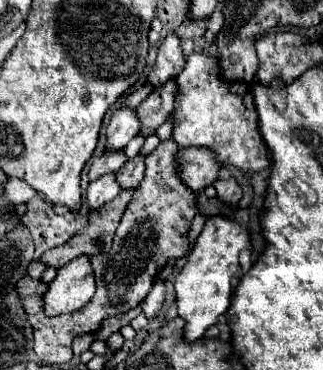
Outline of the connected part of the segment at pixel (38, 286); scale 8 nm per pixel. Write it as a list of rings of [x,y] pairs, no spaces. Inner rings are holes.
[[[22,277],[22,281],[18,281],[18,285],[16,285],[16,293],[20,295],[20,299],[26,299],[36,293],[42,295],[42,293],[46,293],[46,289],[48,289],[46,283],[42,283],[40,279],[30,279],[30,277]]]

